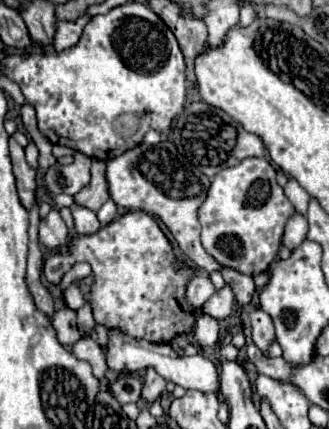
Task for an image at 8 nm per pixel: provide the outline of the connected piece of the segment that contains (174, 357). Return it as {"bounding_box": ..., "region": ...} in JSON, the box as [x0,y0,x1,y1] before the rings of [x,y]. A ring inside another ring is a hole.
{"bounding_box":[108,330,220,394],"region":[[[110,330],[110,344],[108,344],[108,368],[116,370],[116,372],[138,372],[144,370],[148,366],[154,366],[158,370],[160,376],[164,376],[166,380],[180,384],[184,388],[196,388],[200,392],[214,392],[218,394],[220,382],[218,382],[218,370],[214,366],[214,362],[210,362],[208,358],[196,354],[196,356],[178,356],[168,344],[152,344],[146,340],[136,340],[126,336],[124,332],[118,330]]]}

